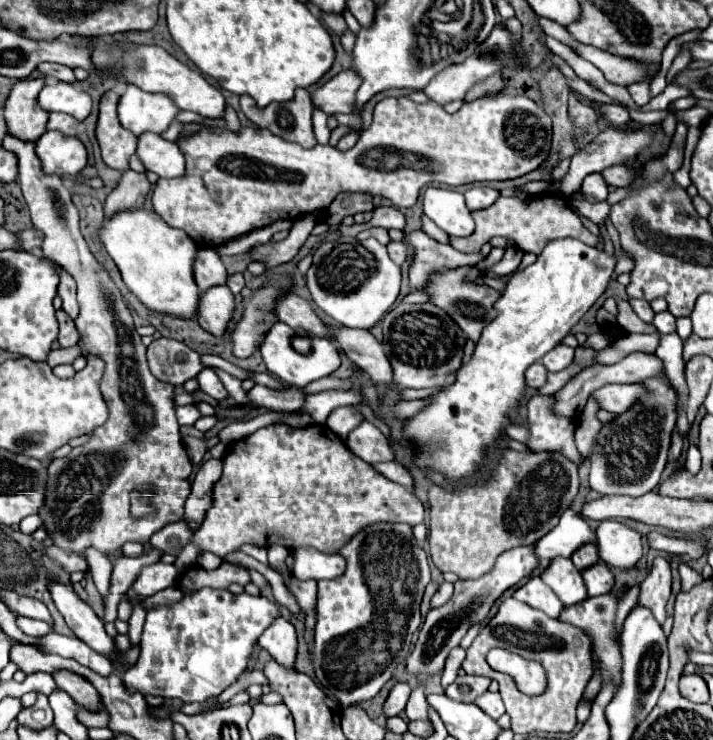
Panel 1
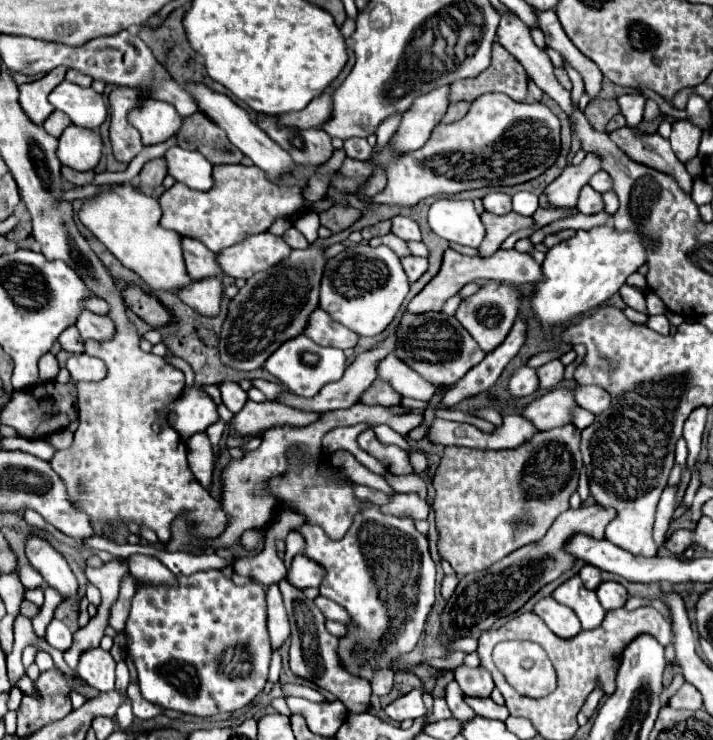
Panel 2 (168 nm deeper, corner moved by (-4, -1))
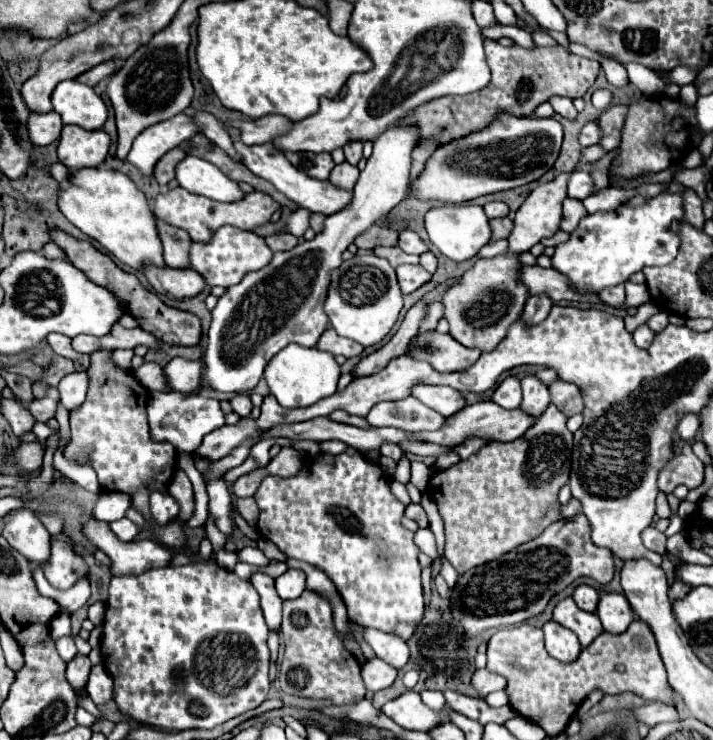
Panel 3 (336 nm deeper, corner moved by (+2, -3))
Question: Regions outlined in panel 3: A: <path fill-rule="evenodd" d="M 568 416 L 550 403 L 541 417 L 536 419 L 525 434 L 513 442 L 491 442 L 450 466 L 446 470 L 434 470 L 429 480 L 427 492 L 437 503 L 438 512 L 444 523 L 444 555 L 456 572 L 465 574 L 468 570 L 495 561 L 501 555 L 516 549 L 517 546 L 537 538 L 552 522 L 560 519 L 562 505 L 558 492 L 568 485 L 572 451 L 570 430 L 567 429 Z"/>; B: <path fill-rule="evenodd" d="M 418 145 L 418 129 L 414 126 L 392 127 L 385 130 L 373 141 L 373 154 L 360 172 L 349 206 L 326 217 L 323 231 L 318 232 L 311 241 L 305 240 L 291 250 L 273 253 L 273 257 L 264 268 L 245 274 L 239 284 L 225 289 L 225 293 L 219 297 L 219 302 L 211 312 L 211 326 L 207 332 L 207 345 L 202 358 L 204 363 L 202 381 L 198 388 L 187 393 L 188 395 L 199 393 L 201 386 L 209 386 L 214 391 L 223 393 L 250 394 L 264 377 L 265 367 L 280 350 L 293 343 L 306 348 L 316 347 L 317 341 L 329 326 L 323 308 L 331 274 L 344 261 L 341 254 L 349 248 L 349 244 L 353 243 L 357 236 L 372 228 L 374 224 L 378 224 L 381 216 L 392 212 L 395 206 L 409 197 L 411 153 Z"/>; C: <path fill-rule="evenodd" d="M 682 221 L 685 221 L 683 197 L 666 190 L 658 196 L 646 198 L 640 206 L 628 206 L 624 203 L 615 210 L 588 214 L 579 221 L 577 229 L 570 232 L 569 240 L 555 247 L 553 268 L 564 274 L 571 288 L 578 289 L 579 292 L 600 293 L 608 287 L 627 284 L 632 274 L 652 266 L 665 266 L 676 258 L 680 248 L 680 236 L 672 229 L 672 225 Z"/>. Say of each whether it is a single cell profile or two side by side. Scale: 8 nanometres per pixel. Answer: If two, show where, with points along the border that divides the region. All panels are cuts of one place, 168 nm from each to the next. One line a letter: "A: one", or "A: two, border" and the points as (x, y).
A: one
B: one
C: one

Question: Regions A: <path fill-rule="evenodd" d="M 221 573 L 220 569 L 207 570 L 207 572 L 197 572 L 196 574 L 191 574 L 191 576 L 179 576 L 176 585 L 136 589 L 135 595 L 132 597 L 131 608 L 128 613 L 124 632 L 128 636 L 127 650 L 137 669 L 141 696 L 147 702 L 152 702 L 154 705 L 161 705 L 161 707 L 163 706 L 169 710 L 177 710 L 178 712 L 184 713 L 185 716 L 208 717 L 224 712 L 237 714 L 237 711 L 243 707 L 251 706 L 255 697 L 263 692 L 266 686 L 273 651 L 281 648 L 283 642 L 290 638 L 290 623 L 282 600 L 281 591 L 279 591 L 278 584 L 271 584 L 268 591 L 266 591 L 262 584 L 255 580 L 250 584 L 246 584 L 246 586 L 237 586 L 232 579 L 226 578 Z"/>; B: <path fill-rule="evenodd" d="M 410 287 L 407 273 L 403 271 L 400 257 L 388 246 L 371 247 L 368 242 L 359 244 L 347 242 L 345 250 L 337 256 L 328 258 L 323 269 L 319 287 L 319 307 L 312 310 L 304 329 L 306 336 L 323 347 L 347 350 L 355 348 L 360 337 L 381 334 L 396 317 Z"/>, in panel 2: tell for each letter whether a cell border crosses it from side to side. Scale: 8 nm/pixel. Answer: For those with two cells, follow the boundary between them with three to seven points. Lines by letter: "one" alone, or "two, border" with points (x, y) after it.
A: two, border (266, 591), (266, 626), (269, 643), (273, 650)
B: two, border (319, 307), (335, 321), (342, 323), (359, 335)

